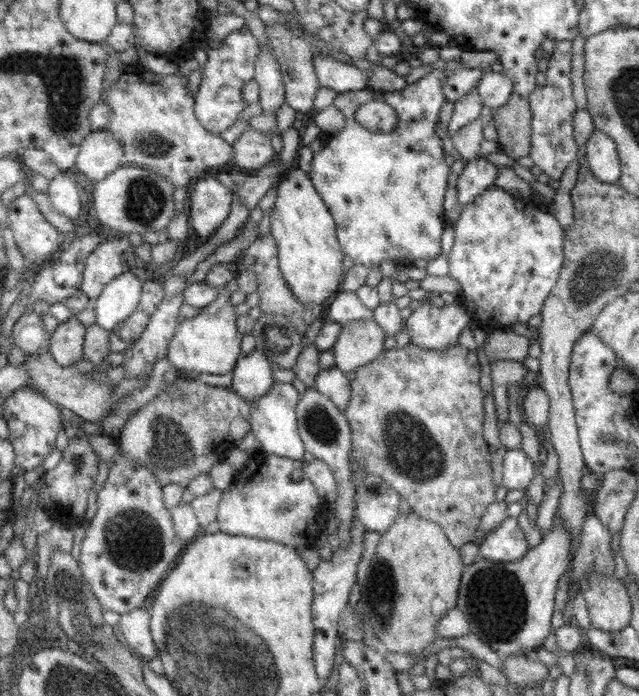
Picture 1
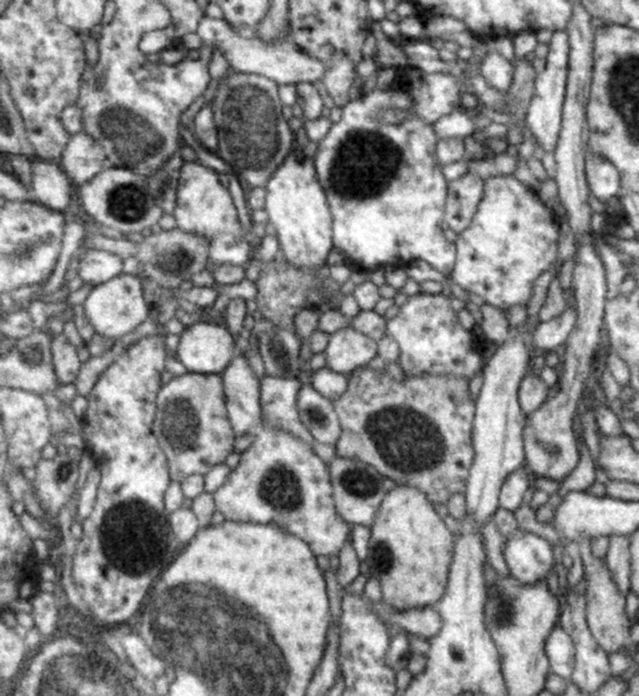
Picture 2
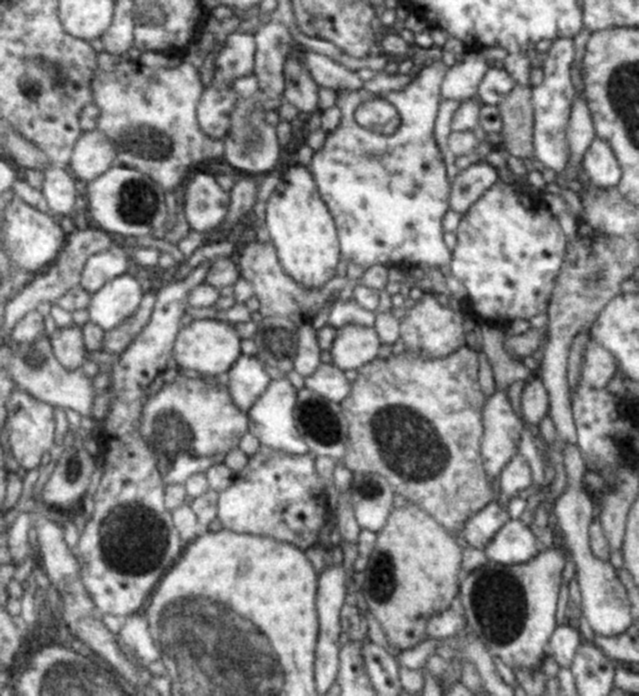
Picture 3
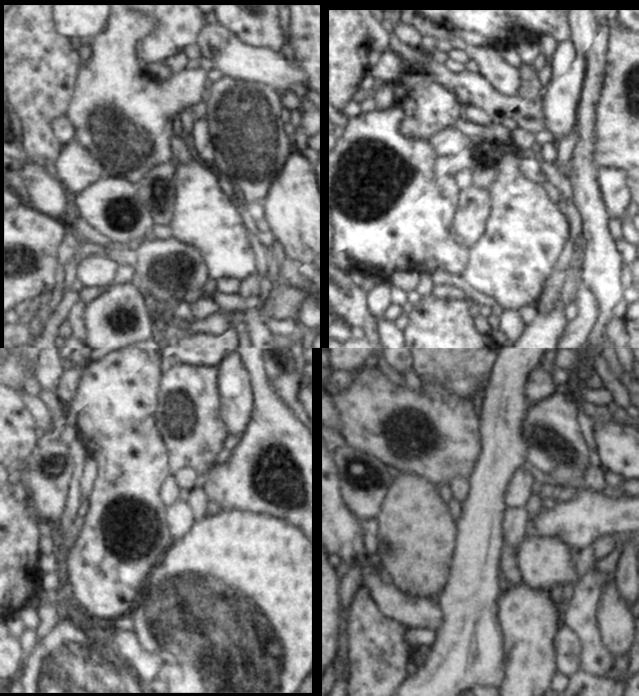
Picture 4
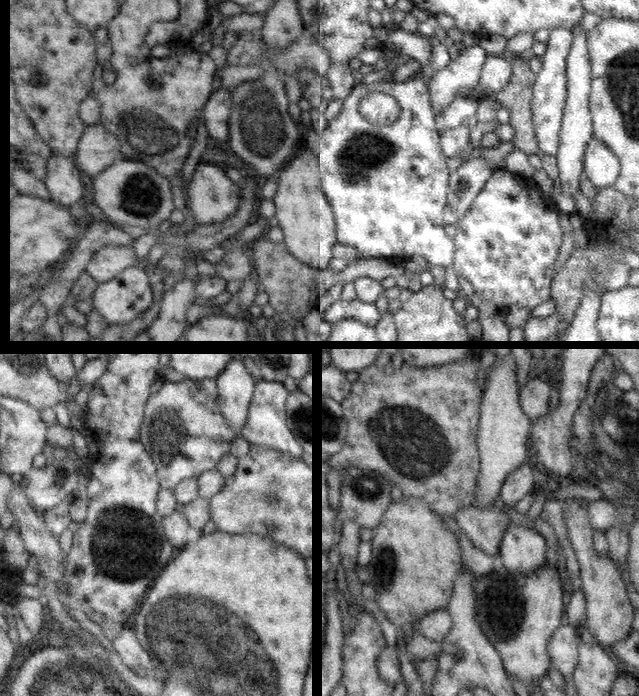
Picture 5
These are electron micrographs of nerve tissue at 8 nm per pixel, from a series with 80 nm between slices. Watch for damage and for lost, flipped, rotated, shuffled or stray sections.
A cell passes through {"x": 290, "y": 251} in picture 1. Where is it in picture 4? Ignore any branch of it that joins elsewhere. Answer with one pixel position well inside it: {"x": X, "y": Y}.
{"x": 297, "y": 214}

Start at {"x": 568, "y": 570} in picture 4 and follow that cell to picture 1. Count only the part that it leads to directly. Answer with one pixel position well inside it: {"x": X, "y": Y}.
{"x": 506, "y": 544}

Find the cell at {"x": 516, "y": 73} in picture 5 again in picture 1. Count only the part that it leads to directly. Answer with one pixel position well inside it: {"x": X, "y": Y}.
{"x": 512, "y": 124}

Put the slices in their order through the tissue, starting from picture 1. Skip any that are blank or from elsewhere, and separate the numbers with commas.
1, 3, 5, 2, 4

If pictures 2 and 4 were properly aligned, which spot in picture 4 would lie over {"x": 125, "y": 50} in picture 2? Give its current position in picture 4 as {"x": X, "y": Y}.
{"x": 124, "y": 59}

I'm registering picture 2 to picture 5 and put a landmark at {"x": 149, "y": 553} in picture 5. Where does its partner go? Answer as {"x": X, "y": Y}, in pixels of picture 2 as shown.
{"x": 157, "y": 547}

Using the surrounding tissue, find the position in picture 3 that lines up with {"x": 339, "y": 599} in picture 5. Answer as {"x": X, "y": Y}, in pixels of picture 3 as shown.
{"x": 337, "y": 598}

